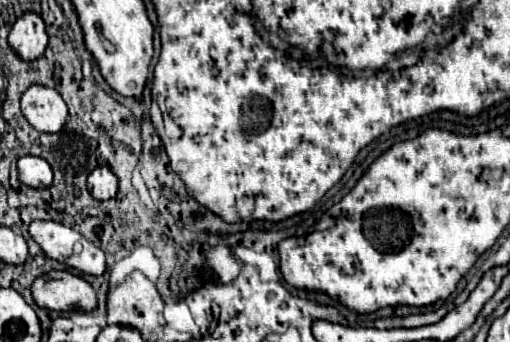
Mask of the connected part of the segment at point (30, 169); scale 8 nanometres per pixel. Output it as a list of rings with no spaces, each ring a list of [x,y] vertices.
[[[35,156],[19,158],[17,172],[19,172],[19,180],[29,188],[43,190],[43,188],[49,188],[53,180],[51,166],[43,158],[35,158]]]

